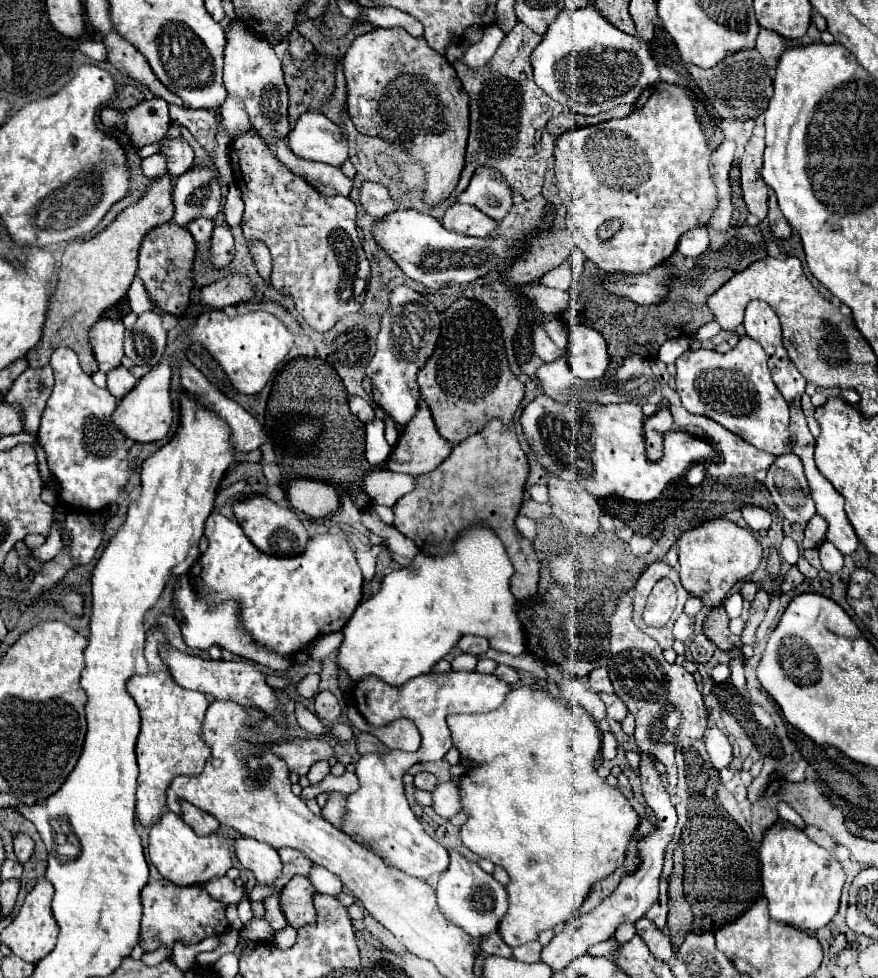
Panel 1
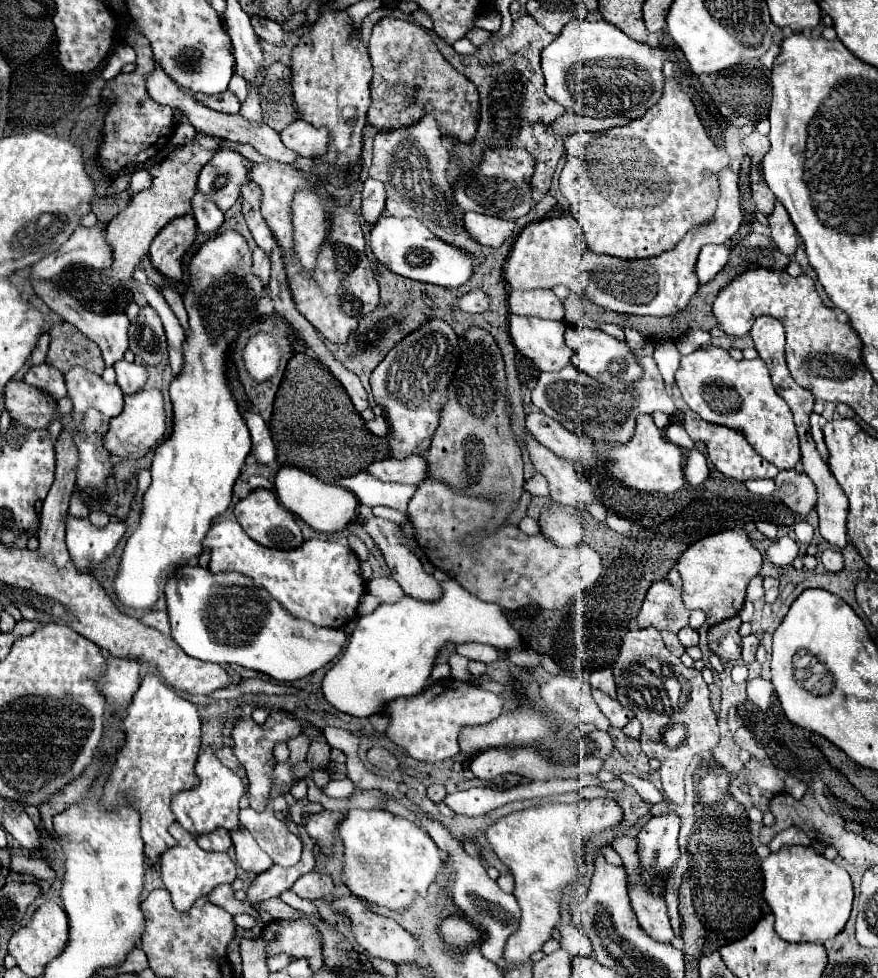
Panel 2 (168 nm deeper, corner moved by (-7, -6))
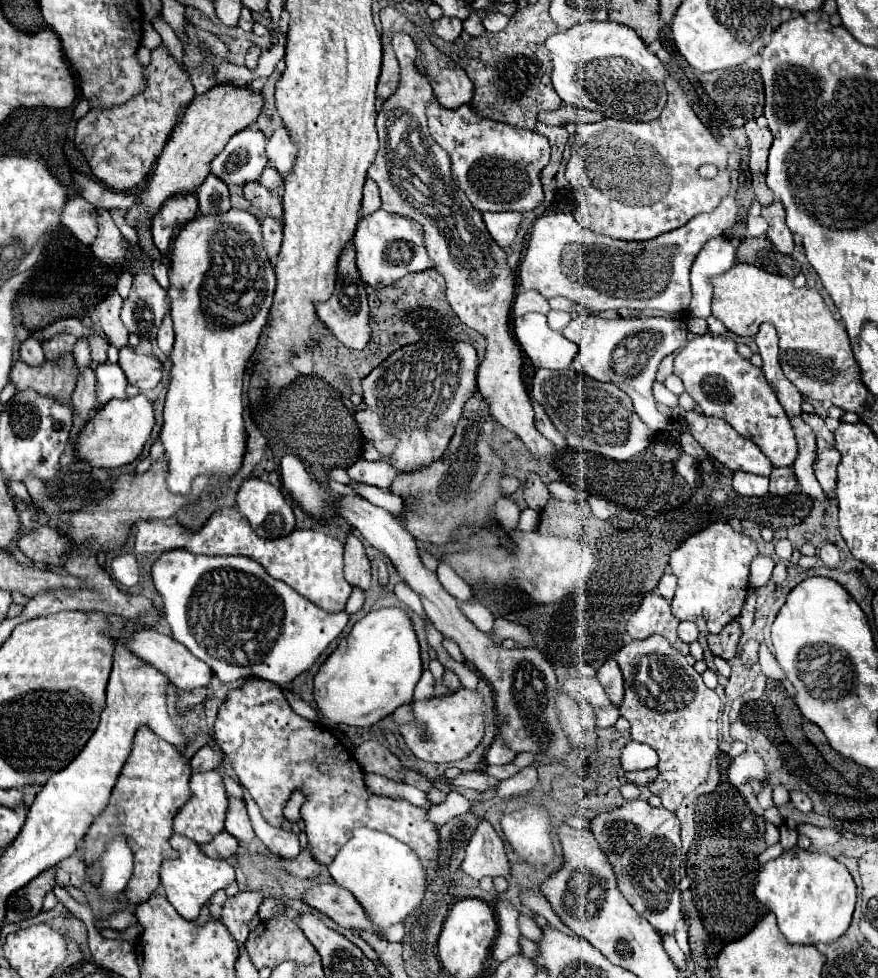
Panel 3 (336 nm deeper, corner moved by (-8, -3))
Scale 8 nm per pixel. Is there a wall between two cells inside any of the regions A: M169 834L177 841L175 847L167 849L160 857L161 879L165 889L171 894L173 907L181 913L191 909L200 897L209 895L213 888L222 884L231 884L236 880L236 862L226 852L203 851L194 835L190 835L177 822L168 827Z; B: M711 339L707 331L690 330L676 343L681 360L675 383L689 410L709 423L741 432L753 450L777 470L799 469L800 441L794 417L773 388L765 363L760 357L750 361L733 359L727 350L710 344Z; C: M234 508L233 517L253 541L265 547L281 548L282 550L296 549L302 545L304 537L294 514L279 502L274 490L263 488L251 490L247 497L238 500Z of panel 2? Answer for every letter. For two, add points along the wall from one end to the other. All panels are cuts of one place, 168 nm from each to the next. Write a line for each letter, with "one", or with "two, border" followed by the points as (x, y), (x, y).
A: one
B: two, border (709, 344), (700, 346), (690, 353), (681, 356)
C: one

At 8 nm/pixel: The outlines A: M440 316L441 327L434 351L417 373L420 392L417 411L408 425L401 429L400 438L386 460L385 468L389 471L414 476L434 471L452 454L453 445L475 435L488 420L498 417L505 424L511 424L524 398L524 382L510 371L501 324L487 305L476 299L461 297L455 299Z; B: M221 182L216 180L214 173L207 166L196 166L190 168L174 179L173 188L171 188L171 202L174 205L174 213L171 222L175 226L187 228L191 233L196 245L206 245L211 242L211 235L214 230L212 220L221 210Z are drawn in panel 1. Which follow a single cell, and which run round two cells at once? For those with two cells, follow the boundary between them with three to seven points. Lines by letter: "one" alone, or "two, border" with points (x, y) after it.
A: two, border (420, 396), (429, 408), (438, 433), (453, 444)
B: two, border (211, 220), (205, 217), (195, 218), (187, 227)

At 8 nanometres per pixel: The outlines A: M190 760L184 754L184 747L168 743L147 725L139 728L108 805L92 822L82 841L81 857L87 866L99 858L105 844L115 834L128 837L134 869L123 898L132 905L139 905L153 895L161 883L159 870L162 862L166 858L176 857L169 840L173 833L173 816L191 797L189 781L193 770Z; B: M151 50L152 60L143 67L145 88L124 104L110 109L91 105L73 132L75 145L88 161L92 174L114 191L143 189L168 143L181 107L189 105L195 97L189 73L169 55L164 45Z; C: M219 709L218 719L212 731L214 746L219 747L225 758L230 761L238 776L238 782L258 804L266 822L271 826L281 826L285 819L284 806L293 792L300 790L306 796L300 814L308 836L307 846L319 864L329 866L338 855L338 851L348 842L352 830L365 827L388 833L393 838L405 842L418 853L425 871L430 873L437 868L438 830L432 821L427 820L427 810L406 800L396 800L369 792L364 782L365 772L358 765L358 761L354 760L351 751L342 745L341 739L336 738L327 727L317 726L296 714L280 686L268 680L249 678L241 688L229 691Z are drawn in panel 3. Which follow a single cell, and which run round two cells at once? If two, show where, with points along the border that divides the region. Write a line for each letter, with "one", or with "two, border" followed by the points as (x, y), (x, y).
A: one
B: one
C: one

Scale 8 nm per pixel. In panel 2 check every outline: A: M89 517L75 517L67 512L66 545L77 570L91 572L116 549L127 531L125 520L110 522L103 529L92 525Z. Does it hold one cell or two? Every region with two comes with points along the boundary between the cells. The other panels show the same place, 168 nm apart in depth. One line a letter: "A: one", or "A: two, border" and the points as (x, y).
A: one

